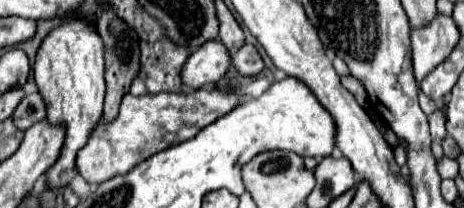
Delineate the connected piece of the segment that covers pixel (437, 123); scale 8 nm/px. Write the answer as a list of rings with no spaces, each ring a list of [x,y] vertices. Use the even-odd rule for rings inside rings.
[[[437,110],[435,114],[428,116],[428,122],[432,139],[442,141],[447,136],[447,130],[445,130],[445,120],[443,120],[441,110]]]

